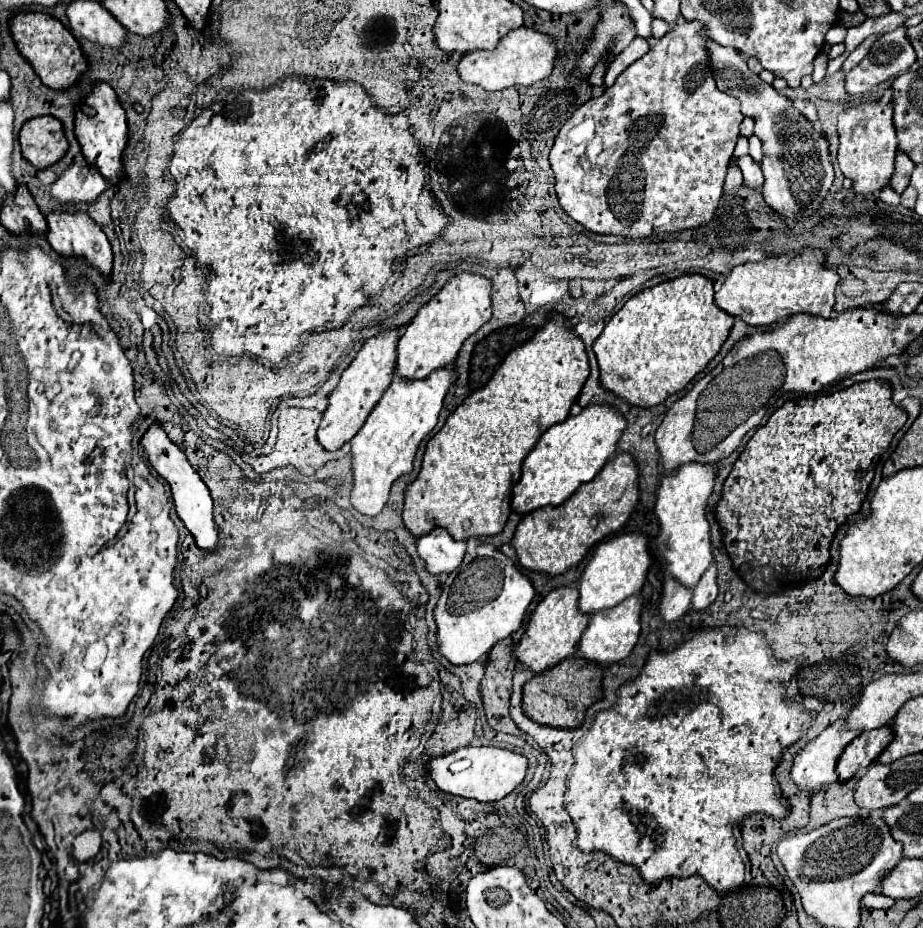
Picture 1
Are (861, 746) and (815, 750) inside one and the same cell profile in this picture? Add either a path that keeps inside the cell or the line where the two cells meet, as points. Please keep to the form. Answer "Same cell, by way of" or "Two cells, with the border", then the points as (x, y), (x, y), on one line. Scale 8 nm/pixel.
Two cells, with the border (838, 780), (836, 769), (838, 759), (844, 752), (844, 749), (861, 732)

